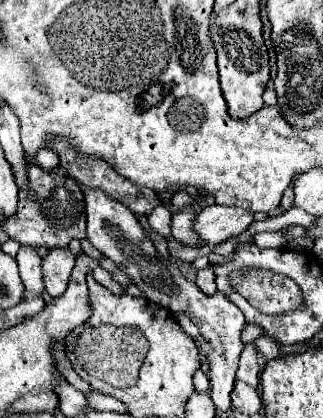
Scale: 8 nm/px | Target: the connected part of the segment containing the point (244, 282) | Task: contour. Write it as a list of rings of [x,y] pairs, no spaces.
[[[261,270],[235,272],[233,284],[263,314],[281,316],[305,308],[299,286],[287,276]]]

